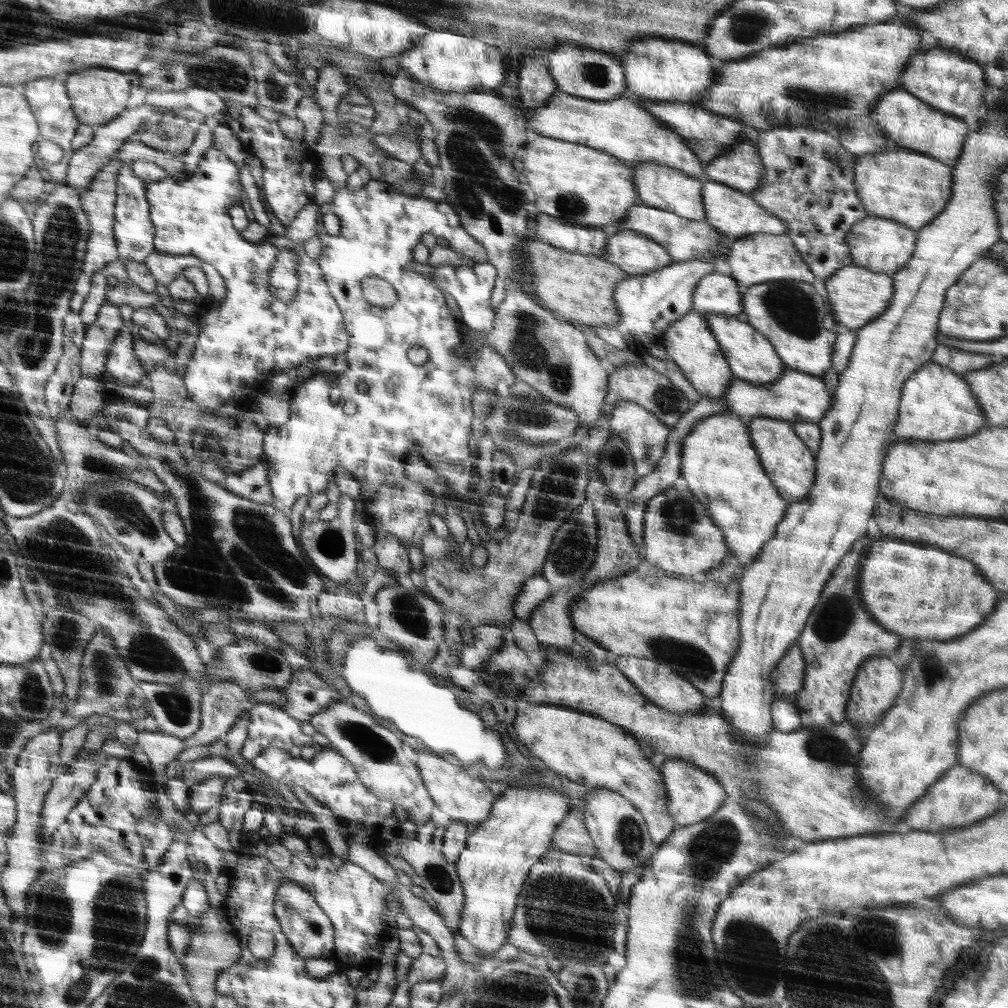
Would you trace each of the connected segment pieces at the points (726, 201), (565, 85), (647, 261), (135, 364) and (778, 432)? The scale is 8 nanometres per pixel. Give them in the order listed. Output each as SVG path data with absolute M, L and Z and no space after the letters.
M704 179L704 191L702 193L706 207L706 220L714 225L720 233L729 235L734 239L740 239L759 233L784 235L787 231L787 224L784 224L783 220L771 212L766 212L766 209L762 208L754 197L740 189Z
M569 44L549 50L548 72L556 81L557 89L579 96L581 99L607 101L619 98L627 92L626 69L622 62L610 58L606 52Z
M633 230L609 234L602 257L632 275L648 275L674 262L658 241Z
M123 326L116 335L115 341L110 345L104 376L114 380L126 380L118 382L120 386L136 386L140 384L146 374L140 366L139 357L135 355L135 335L131 327Z
M753 417L750 424L760 462L780 496L789 504L806 500L807 492L815 483L815 455L794 433L793 423L768 417Z

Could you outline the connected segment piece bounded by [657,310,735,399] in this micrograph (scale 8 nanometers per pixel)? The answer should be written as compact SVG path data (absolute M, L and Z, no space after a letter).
M692 310L682 319L672 323L662 337L661 346L657 350L669 354L692 387L704 397L721 398L735 382L730 365L711 333L704 313Z

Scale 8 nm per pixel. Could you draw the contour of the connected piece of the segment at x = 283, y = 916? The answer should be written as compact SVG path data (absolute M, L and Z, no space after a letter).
M292 883L281 885L273 900L273 912L290 946L304 959L327 958L334 953L335 932L328 916L319 908L315 898L300 886Z

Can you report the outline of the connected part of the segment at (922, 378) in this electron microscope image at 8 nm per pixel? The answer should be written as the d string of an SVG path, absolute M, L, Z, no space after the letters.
M929 360L902 387L902 397L899 403L899 413L893 428L894 437L898 441L950 441L976 435L980 429L988 427L985 416L977 403L976 395L972 393L963 376L941 366L934 360Z

